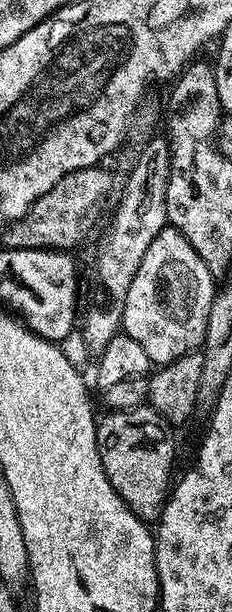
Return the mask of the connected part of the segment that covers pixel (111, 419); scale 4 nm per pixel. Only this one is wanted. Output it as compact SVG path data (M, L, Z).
M148 405L129 411L112 411L105 419L103 416L99 420L96 428L98 453L102 469L106 469L106 477L110 477L110 485L114 485L114 489L122 497L122 501L126 501L128 508L145 521L159 520L160 512L164 510L164 504L170 495L170 484L174 479L172 462L176 459L176 439L172 436L172 431L173 424L166 422Z

